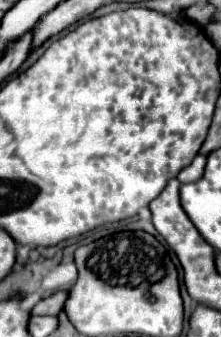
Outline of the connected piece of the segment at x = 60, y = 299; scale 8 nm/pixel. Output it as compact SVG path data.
M58 291L58 293L42 299L38 305L34 305L32 315L58 315L60 311L64 311L66 299L68 299L68 293Z

